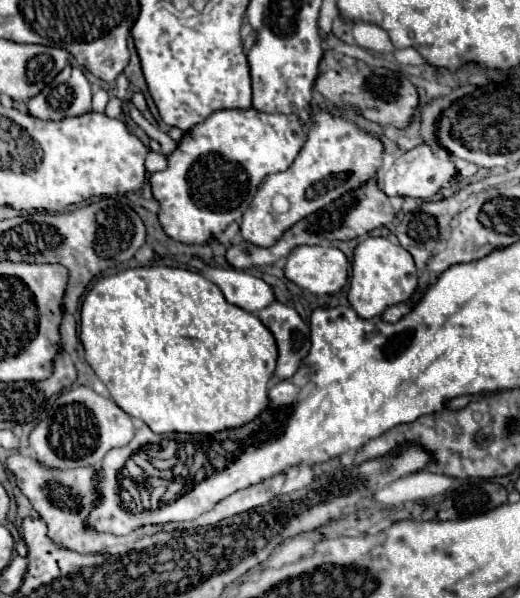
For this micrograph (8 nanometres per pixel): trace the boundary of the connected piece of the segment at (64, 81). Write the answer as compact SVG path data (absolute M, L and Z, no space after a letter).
M66 65L40 95L32 97L26 105L30 115L38 119L60 121L64 117L78 117L92 111L90 83L78 67Z

